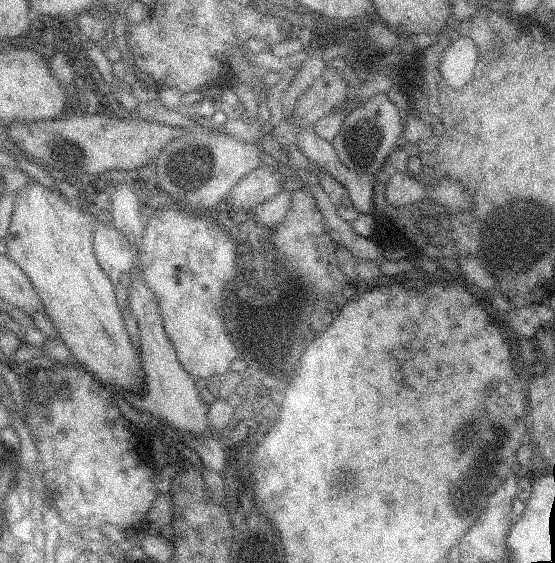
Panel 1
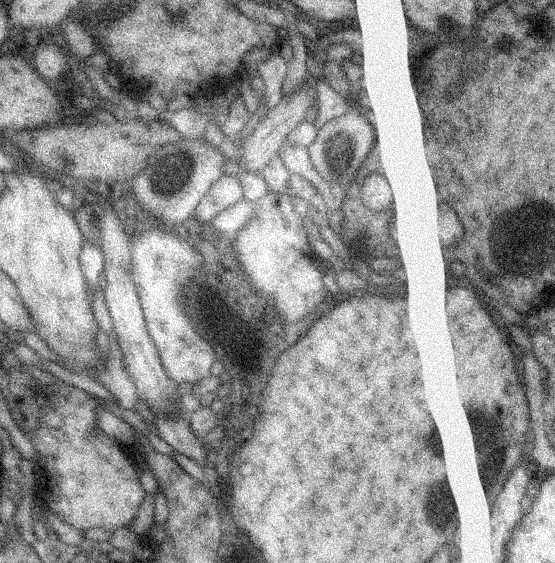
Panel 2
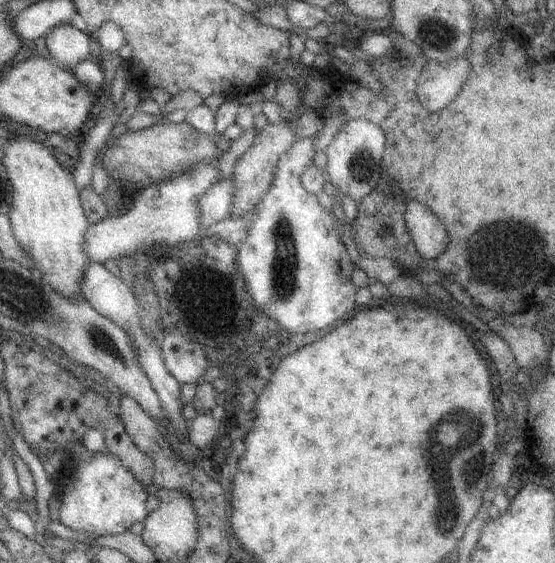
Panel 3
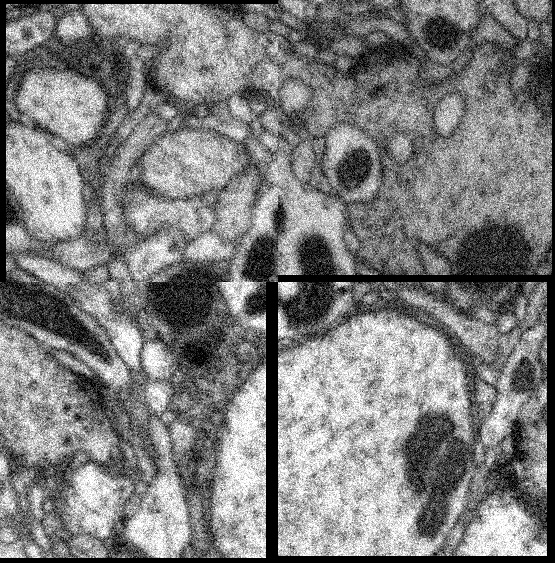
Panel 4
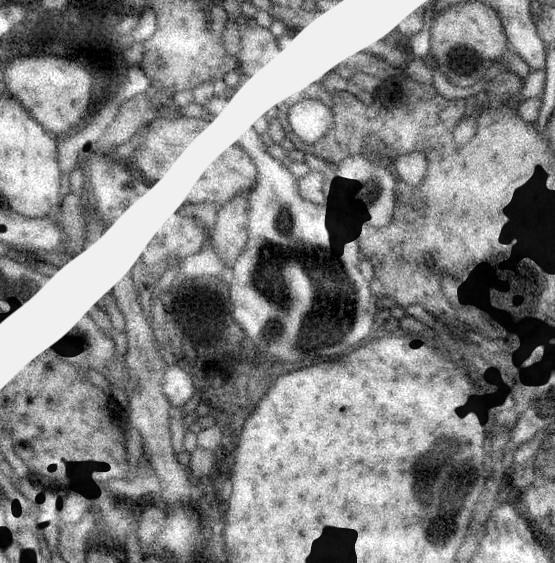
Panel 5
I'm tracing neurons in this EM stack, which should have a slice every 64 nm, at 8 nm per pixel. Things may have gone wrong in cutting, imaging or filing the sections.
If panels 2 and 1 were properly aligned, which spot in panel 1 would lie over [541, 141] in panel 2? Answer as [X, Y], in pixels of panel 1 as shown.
[527, 144]

